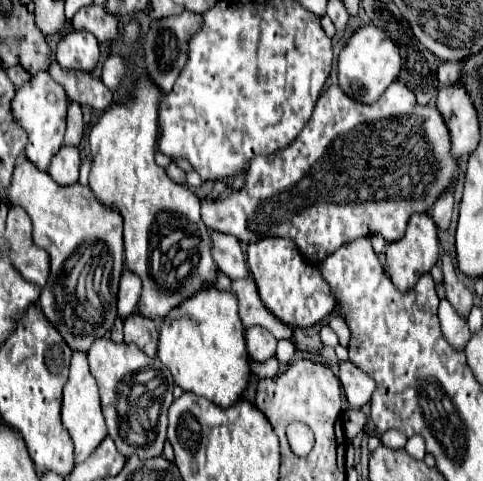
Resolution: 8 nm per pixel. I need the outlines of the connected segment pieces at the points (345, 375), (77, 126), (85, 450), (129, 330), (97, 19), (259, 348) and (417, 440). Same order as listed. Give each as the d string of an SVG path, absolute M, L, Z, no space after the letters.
M349 361L341 363L339 381L341 381L343 393L345 393L351 409L365 407L375 391L375 381L365 371L361 371L359 367L355 367Z
M69 103L67 109L67 131L65 131L65 145L77 147L81 137L83 137L83 115L81 115L81 105L79 103Z
M75 351L71 357L71 367L69 367L69 379L63 387L63 403L61 403L61 423L69 431L73 443L75 443L75 461L81 463L85 461L95 447L103 441L107 435L105 419L101 413L101 403L99 403L99 389L95 385L95 379L89 373L87 367L87 355Z
M133 313L123 323L125 343L137 345L145 355L155 357L157 351L157 325L151 319L143 319L139 313Z
M101 5L81 7L71 23L75 31L93 33L99 43L107 43L117 35L117 19L111 17Z
M263 327L247 329L247 349L249 349L249 357L253 361L265 363L267 359L271 359L275 355L275 347L277 347L277 341L273 339L271 333L267 333L267 329L263 329Z
M413 435L411 439L407 439L407 445L405 445L405 451L409 453L409 455L413 455L415 459L423 459L425 457L425 443L423 443L423 437L419 437L419 435Z

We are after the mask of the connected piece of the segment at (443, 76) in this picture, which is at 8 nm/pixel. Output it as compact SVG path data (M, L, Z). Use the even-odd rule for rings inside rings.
M445 61L439 65L439 81L443 85L459 85L459 75L463 73L463 65L459 61Z

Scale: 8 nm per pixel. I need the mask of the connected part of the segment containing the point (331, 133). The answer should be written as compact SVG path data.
M393 81L387 91L371 105L363 105L363 103L355 103L353 99L349 99L343 89L339 85L329 85L327 91L323 91L323 95L317 99L315 109L311 119L307 121L307 127L303 127L303 131L299 133L299 139L295 139L295 143L291 143L291 147L285 147L283 151L277 151L275 155L255 155L255 159L251 159L249 169L247 169L247 179L245 179L245 187L235 191L233 195L225 197L225 199L211 199L211 197L203 197L201 199L201 219L209 229L217 229L221 233L233 235L237 237L241 243L251 243L253 239L263 237L259 229L269 229L269 235L283 235L295 241L295 245L299 247L299 251L311 261L311 263L321 263L329 253L333 253L339 245L355 239L355 237L369 237L369 235L383 235L385 241L395 241L403 235L409 217L413 213L427 213L433 203L451 187L455 187L457 183L457 175L459 175L459 161L451 155L451 137L447 135L447 123L443 123L443 117L439 115L435 105L419 105L413 91L399 83Z

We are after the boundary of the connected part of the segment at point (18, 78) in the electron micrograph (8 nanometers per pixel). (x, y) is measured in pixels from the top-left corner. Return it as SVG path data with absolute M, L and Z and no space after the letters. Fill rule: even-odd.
M9 67L7 75L9 75L11 83L15 85L15 89L19 89L23 83L27 83L27 79L31 79L31 75L23 67Z

